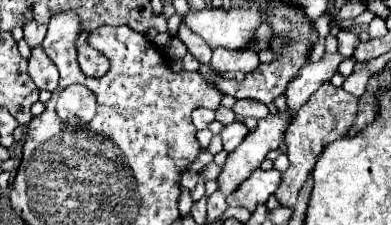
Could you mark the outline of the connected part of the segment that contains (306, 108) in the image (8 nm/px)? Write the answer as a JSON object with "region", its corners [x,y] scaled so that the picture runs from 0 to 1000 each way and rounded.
{"region":[[[834,364],[829,382],[818,382],[808,400],[808,418],[798,418],[788,462],[777,462],[762,489],[762,507],[747,524],[747,542],[737,551],[737,569],[726,587],[742,738],[721,773],[721,809],[706,844],[706,880],[721,916],[752,916],[767,836],[777,827],[783,791],[793,782],[793,764],[808,729],[808,693],[824,676],[824,658],[834,640],[875,613],[890,587],[890,560],[900,560],[900,542],[910,533],[910,453],[916,453],[916,436],[890,418],[875,382],[859,391],[849,364]]]}

